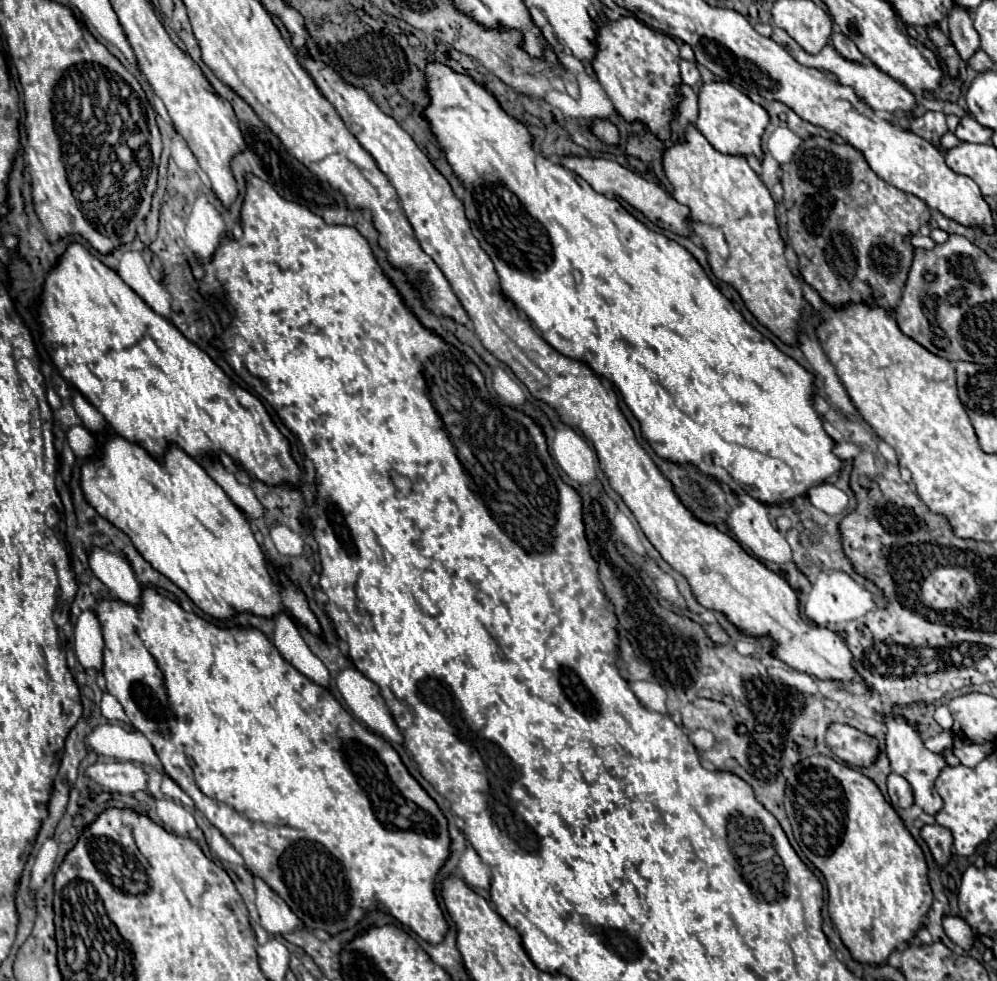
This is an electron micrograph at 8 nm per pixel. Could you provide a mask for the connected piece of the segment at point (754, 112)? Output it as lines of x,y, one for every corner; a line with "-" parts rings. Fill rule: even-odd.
712,81
702,83
698,91
698,109
700,113
696,129
710,141
712,147
730,155
756,155
758,159
762,159
760,139
768,125
768,113
762,105
754,103
748,95
744,95
726,81

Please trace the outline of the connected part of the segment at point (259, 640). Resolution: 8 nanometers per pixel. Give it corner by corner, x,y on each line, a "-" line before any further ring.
144,589
142,609
138,609
138,611
118,599
106,599
106,601
98,603
96,617
102,625
102,633
104,633
104,641
106,641
102,673
106,677
108,693
120,701
130,723
148,737
164,765
164,771
192,797
192,801
196,803
196,809
202,811
204,817
242,855
246,869
252,875
260,877
272,891
276,891
308,929
336,935
340,931
356,927
370,909
378,909
378,911
384,911
390,917
394,917
398,923
410,927
420,939
428,941
430,945
438,945
444,941
444,937
448,933
448,923
446,923
442,909
438,905
438,899
436,899
436,875
450,857
452,841
450,841
450,833
448,833
448,819
442,815
436,801
408,773
400,755
388,741
384,741
380,735
370,733
362,723
358,723
358,719
354,719
332,697
332,693
328,689
322,689
320,685
312,683
306,675
302,675
288,661
284,661
284,657
266,639
266,635
262,631
244,629
244,627
220,629
220,627
204,621
196,613
186,613
178,603
170,601
168,597
162,597
154,589

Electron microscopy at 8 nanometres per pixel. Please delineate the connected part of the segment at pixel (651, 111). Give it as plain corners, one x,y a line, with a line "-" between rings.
632,15
618,17
618,19
596,17
594,21
596,21
596,37
594,37
596,55
590,59
592,69
594,69
594,79
608,93
610,101
614,103
614,109
626,121
638,119
638,121
646,123
654,135
658,135
660,139
668,139
670,121
674,121
674,113
676,113
674,103
678,103
678,91
674,91
674,87
678,83
682,83
680,71
678,71
678,61
680,61
678,45
674,43
674,39
670,35
644,25
642,21
638,21

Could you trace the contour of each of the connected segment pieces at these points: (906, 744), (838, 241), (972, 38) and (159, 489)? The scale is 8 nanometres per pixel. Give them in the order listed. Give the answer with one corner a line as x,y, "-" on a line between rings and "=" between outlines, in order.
886,717
886,725
888,725
888,733
886,733
886,755
890,759
890,767
894,773
902,775
908,785
912,787
914,793
914,805
918,805
924,813
928,815
936,815
942,809
942,797
936,793
934,789
934,781
938,777
938,773
946,767
946,763
942,763
942,757
928,751
922,745
920,733
914,725
906,723
904,719
894,719
894,717
=
820,135
804,139
792,161
782,165
782,185
782,203
788,217
788,239
798,255
798,269
802,279
834,307
864,299
860,281
866,281
872,289
870,305
880,305
892,311
902,295
902,287
914,257
910,237
918,231
922,221
930,221
928,205
922,199
910,193
902,193
900,189
882,181
870,169
864,155
852,145
836,145
=
954,5
948,15
948,25
950,25
952,45
956,47
960,57
966,61
966,55
974,55
974,51
980,49
978,33
974,31
970,11
960,5
=
110,433
102,443
100,459
82,465
82,489
86,499
90,499
90,505
112,525
122,529
132,539
140,555
156,571
176,583
206,615
226,621
236,613
252,613
266,619
286,613
310,633
322,633
316,615
308,607
306,595
282,569
278,573
278,569
270,565
246,515
230,501
226,491
206,473
202,465
176,445
168,449
164,463
158,463
142,447

